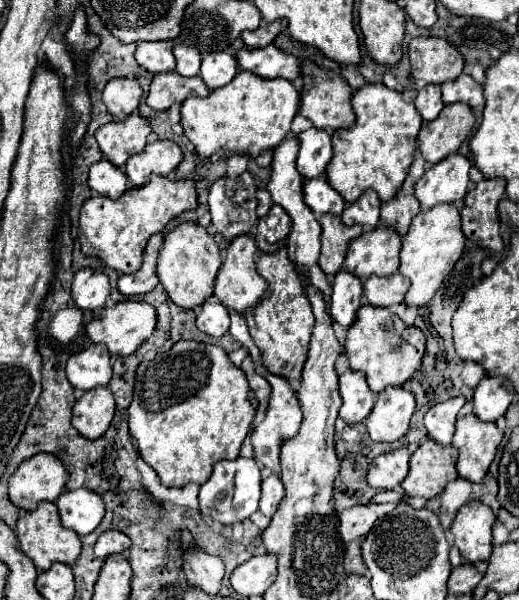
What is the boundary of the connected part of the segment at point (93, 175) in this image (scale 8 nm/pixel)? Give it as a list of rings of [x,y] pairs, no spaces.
[[[102,158],[100,162],[90,166],[88,186],[100,196],[116,200],[126,192],[128,180],[126,180],[126,174],[118,166],[114,166],[106,158]]]

